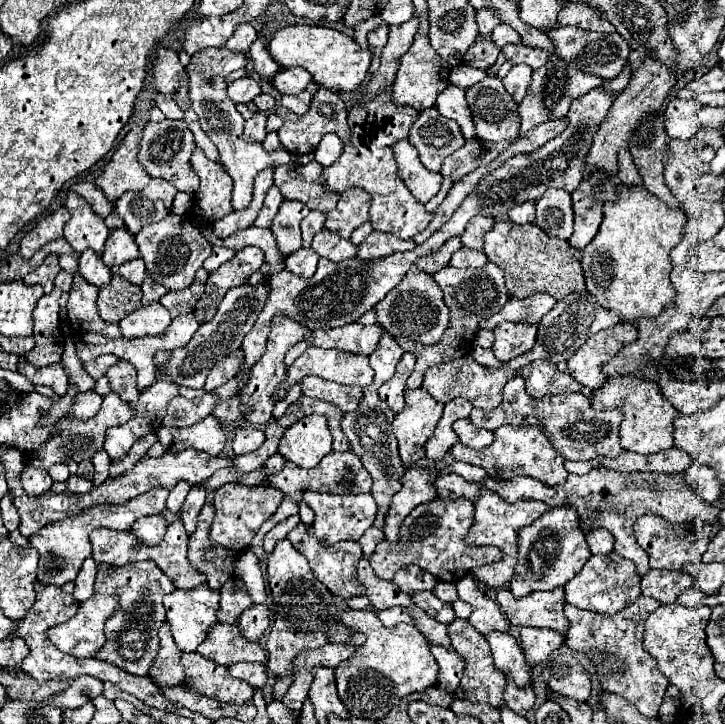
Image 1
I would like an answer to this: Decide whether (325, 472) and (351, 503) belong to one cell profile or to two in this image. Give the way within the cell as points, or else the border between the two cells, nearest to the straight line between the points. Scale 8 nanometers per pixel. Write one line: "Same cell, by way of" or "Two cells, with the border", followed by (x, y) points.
Two cells, with the border (310, 508), (306, 504), (306, 501), (303, 499), (303, 493), (305, 491), (314, 491), (339, 495), (371, 493)

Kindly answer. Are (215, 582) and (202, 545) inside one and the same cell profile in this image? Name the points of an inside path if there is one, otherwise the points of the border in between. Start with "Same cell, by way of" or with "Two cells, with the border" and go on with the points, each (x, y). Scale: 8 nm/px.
Same cell, by way of (193, 549)

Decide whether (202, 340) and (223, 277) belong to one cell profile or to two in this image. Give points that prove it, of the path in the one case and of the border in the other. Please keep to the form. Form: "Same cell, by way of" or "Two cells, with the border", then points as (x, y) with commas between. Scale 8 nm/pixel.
Two cells, with the border (201, 325), (205, 324), (206, 322), (209, 322), (216, 315), (220, 302), (222, 302), (224, 296), (226, 295), (226, 292), (230, 288), (249, 283)

